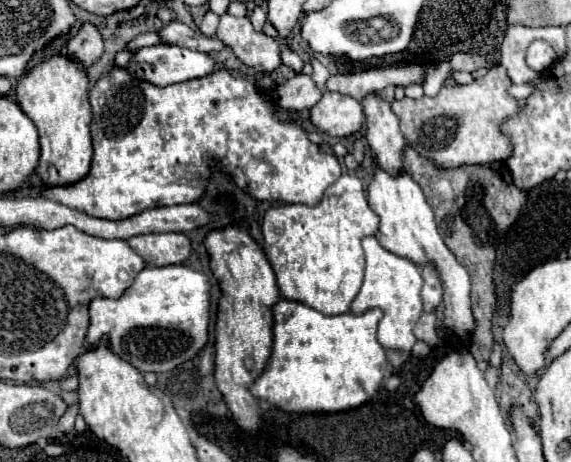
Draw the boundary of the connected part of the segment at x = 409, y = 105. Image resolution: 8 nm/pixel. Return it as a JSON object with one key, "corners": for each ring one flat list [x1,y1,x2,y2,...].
{"corners":[[493,66,481,78,467,86,443,86,433,98,393,100,391,110,401,122,407,146,419,156,429,158,439,168,457,168,463,164,503,162,511,156,511,142,501,134,501,124,513,116,521,104,507,94,511,80,505,68]]}

